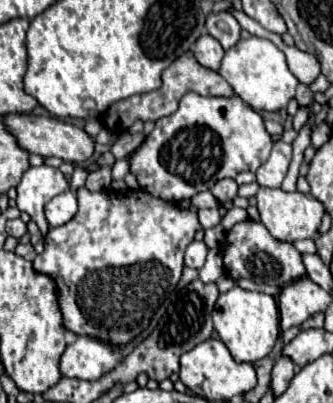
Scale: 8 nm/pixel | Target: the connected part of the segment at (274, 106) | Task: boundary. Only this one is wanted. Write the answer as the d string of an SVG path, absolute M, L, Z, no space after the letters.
M257 36L239 40L233 48L229 48L221 62L219 74L233 86L235 94L257 112L277 112L285 108L289 100L295 98L295 88L299 84L299 80L287 68L285 54L271 40Z

